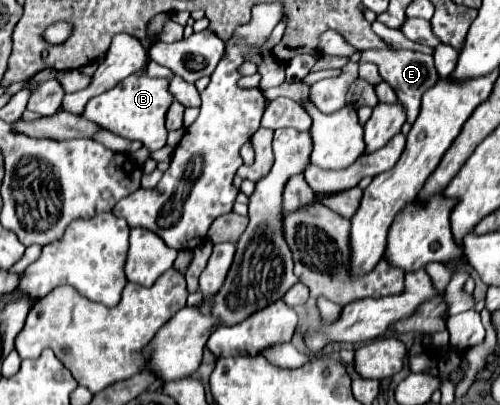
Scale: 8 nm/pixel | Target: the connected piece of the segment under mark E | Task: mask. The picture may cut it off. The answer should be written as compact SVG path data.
M368 50L360 54L360 62L374 62L380 68L380 76L384 82L388 82L394 92L398 94L398 100L404 104L408 122L414 122L418 112L420 112L420 100L422 94L426 90L430 90L430 86L434 86L440 76L434 68L434 60L430 54L422 54L422 52L414 52L414 50Z

